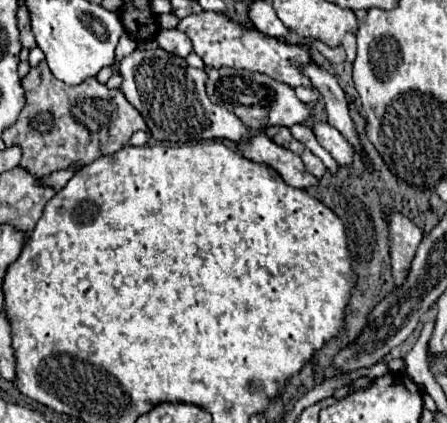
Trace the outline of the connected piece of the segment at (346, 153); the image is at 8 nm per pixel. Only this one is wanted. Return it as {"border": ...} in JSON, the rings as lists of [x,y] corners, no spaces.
{"border":[[[313,122],[313,132],[317,136],[317,142],[335,158],[335,162],[339,166],[351,168],[353,166],[353,148],[351,144],[337,132],[337,128],[333,128],[327,122]]]}

